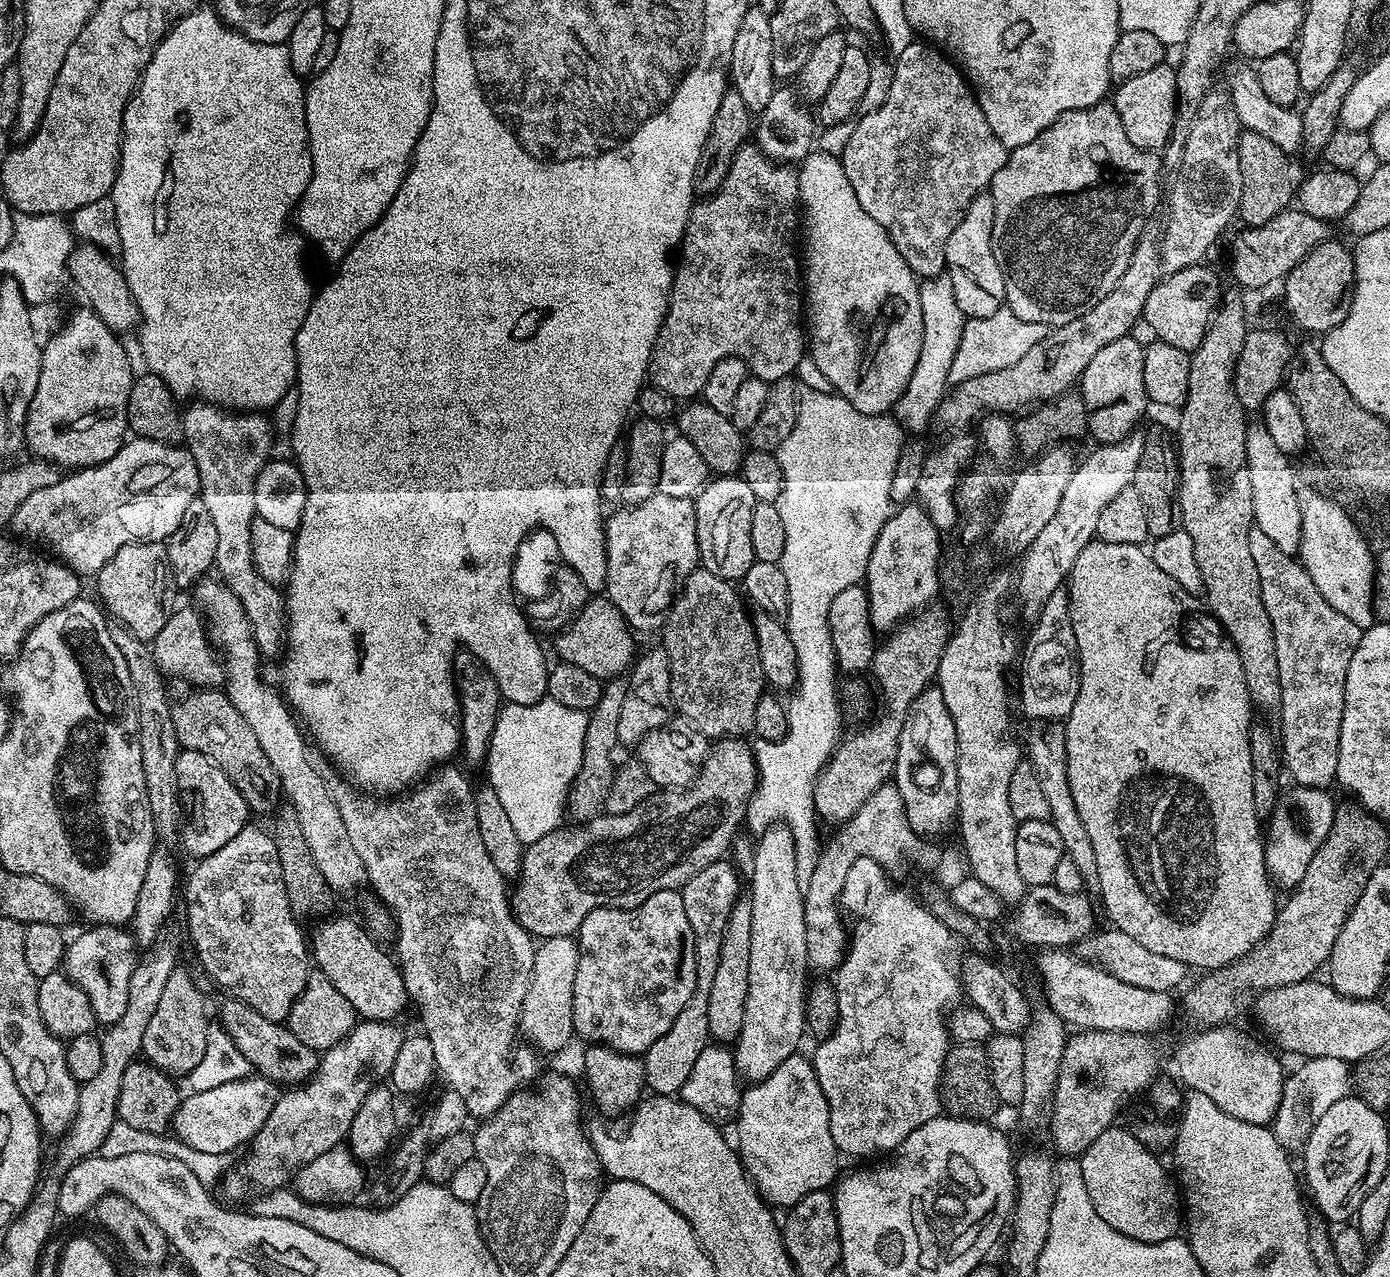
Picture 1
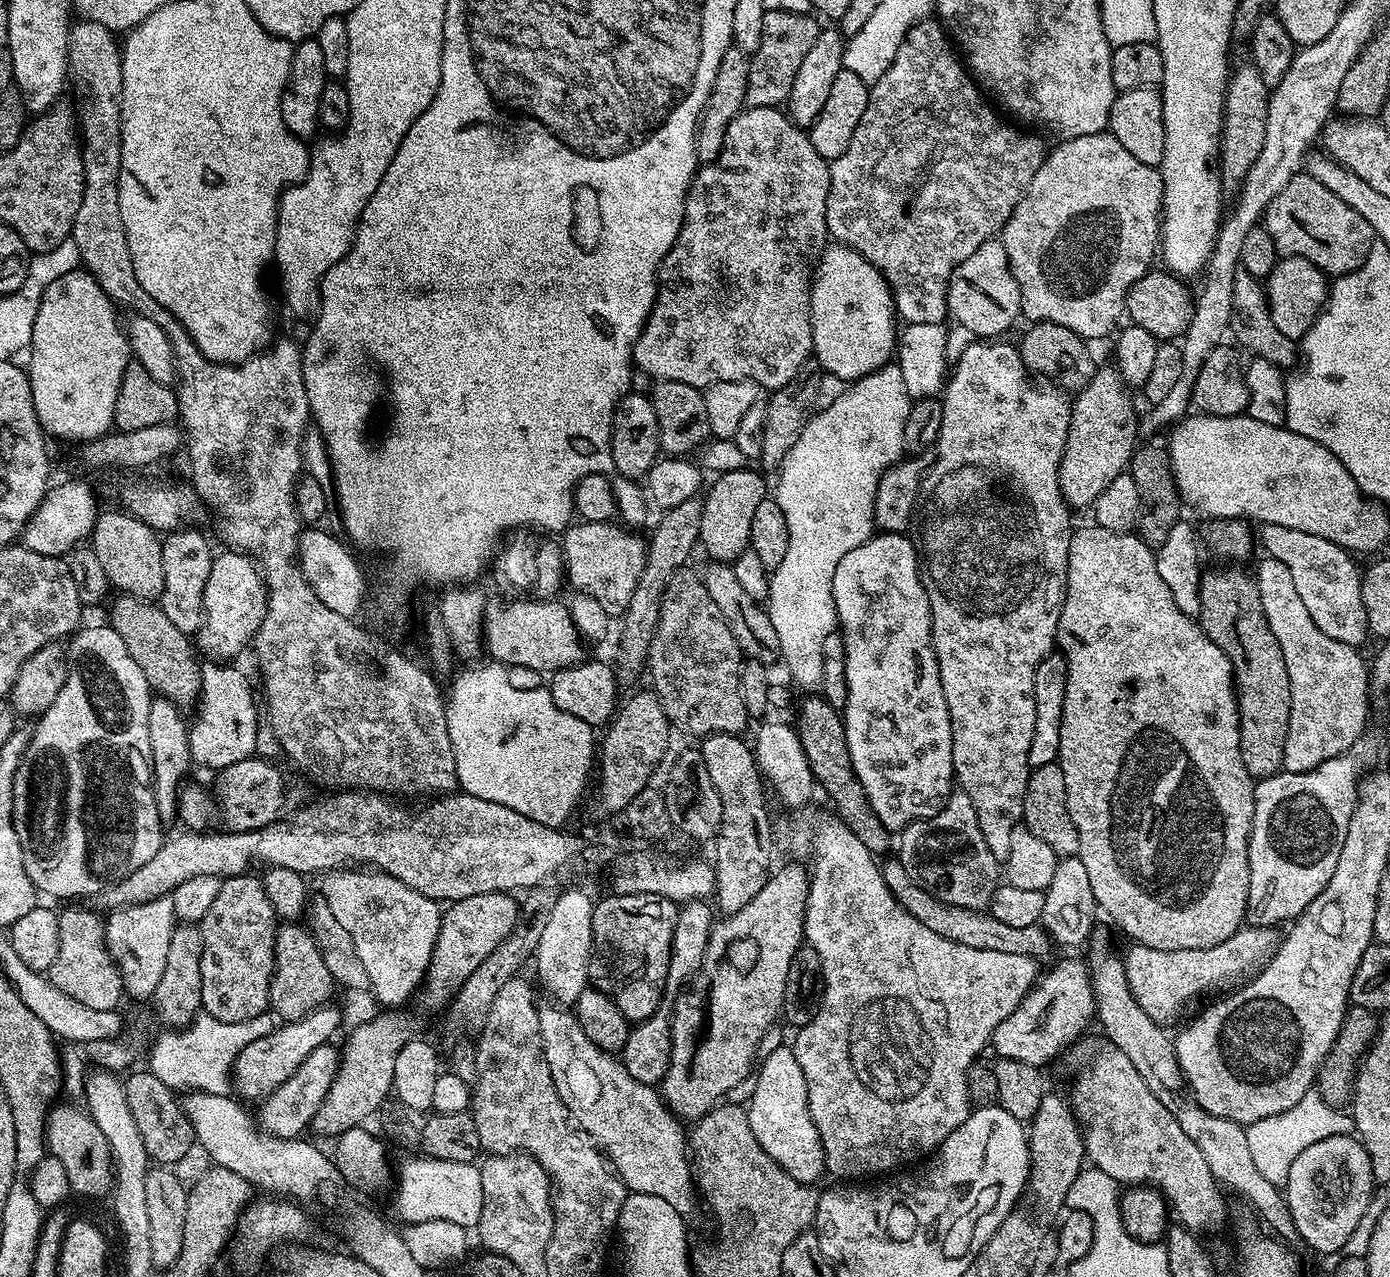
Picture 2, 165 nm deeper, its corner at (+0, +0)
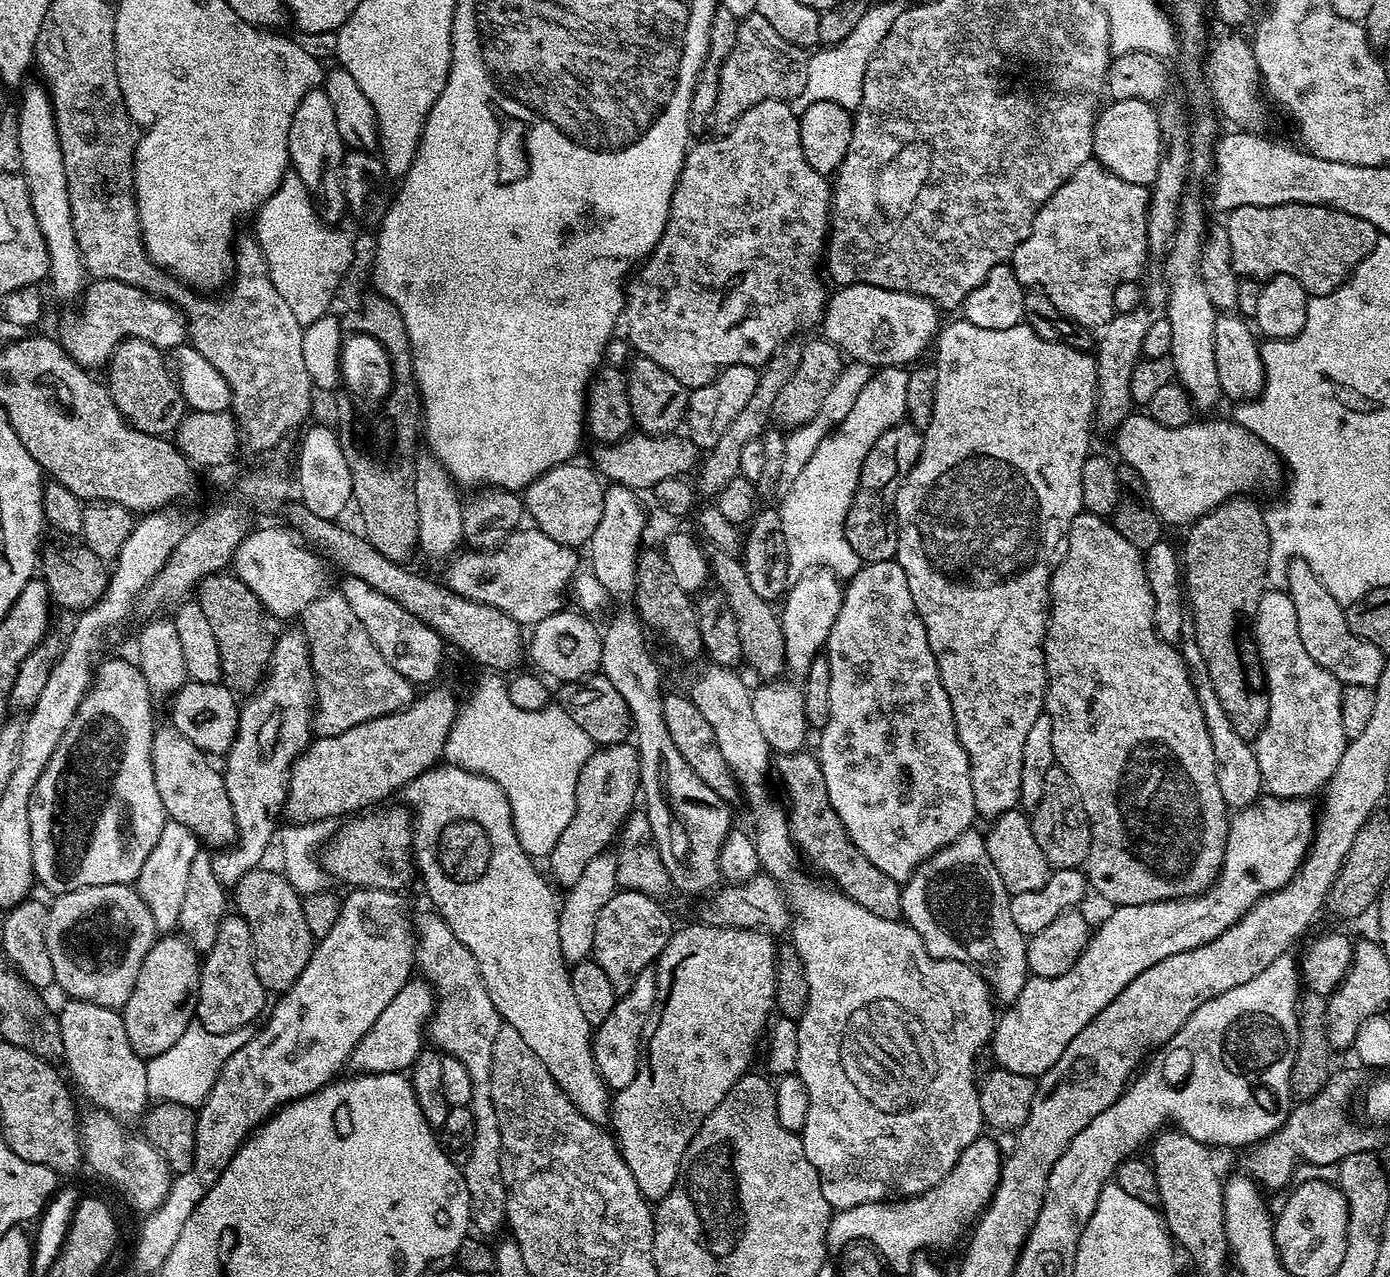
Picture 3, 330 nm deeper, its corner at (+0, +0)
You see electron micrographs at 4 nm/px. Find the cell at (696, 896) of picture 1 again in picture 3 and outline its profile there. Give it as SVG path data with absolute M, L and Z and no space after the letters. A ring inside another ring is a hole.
M656 969L642 970L638 978L634 978L634 986L617 999L614 1010L606 1017L606 1022L595 1025L592 1037L592 1053L598 1066L598 1074L604 1079L609 1089L619 1090L634 1082L636 1071L642 1059L642 1037L644 1024L652 1007L656 1004Z

